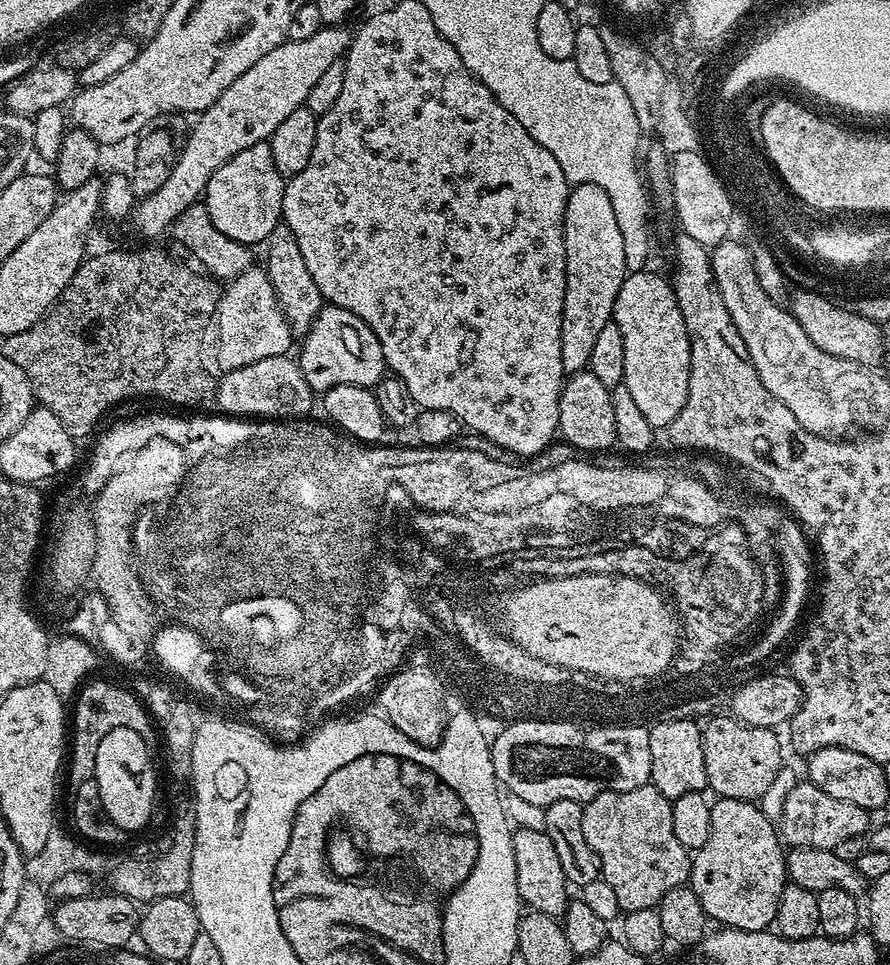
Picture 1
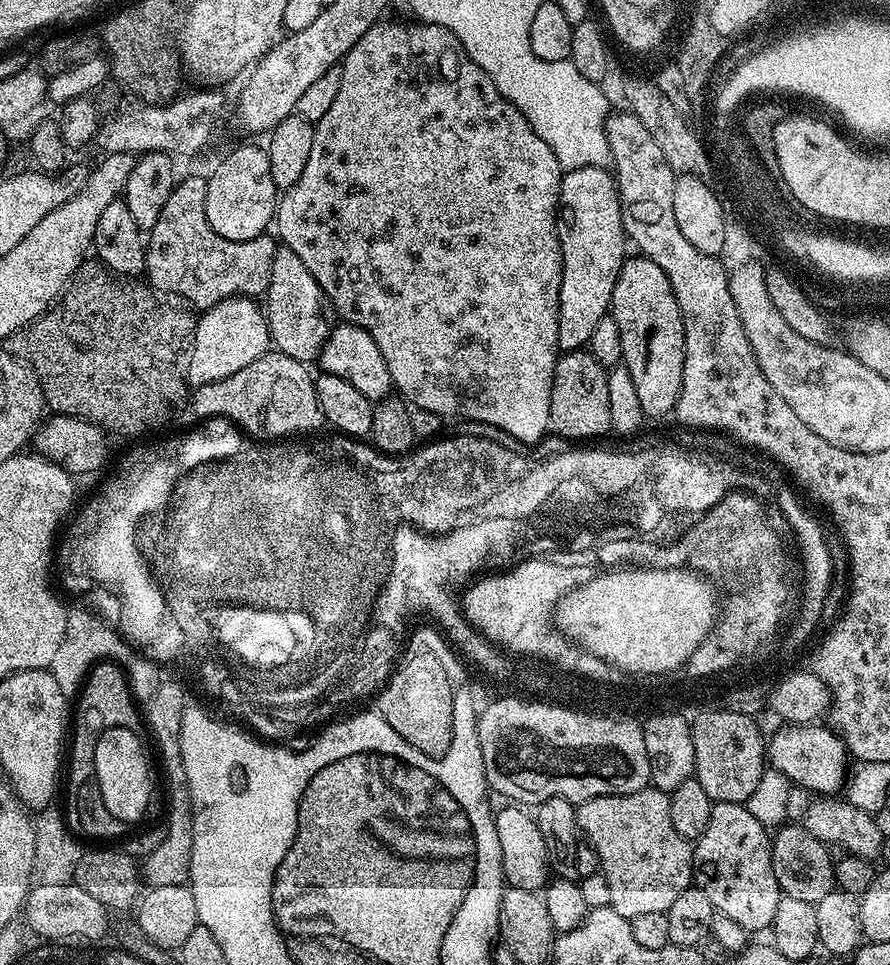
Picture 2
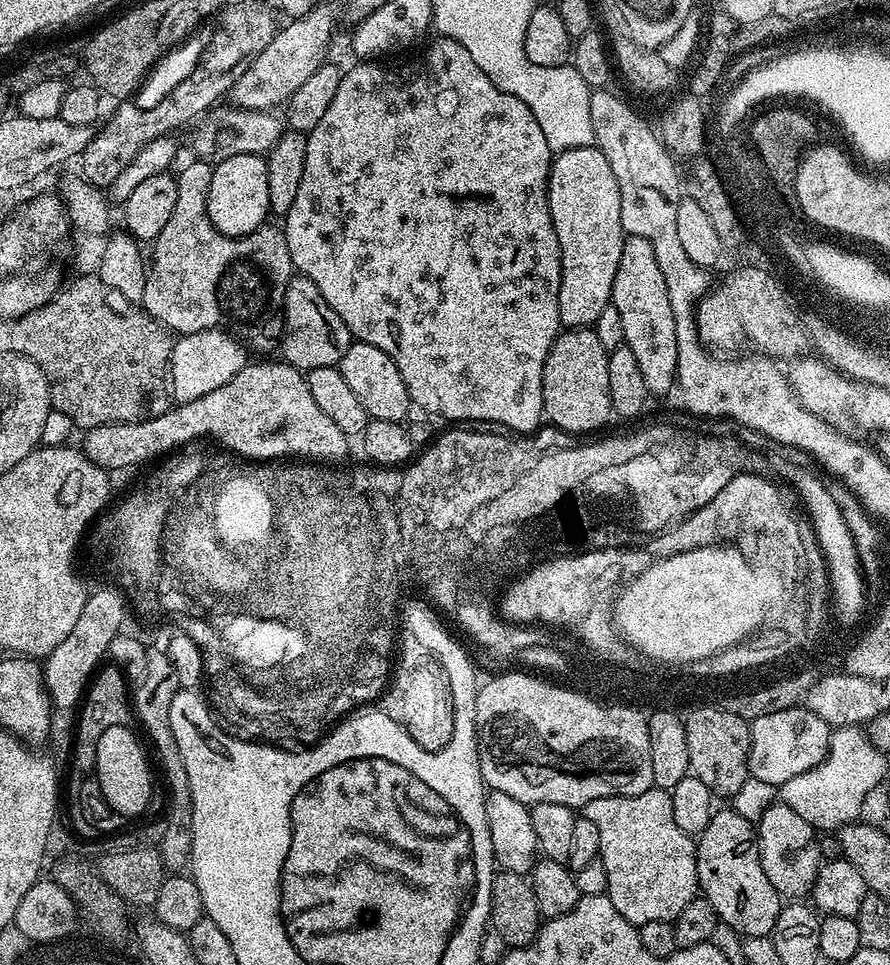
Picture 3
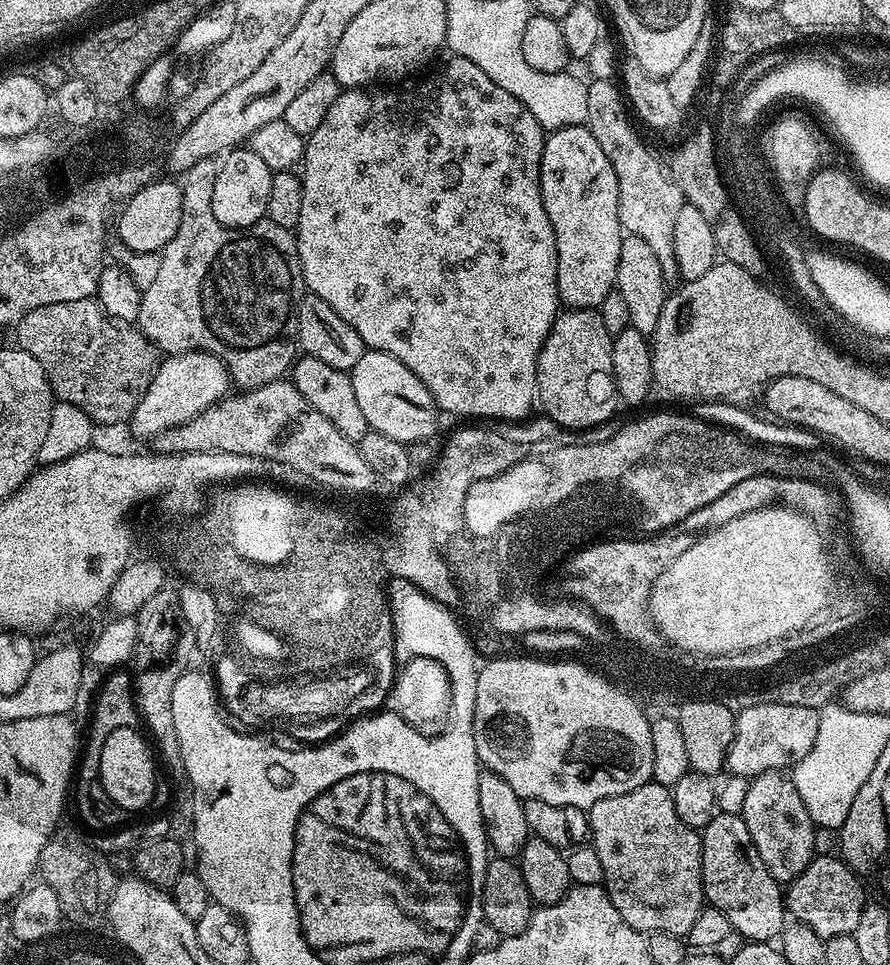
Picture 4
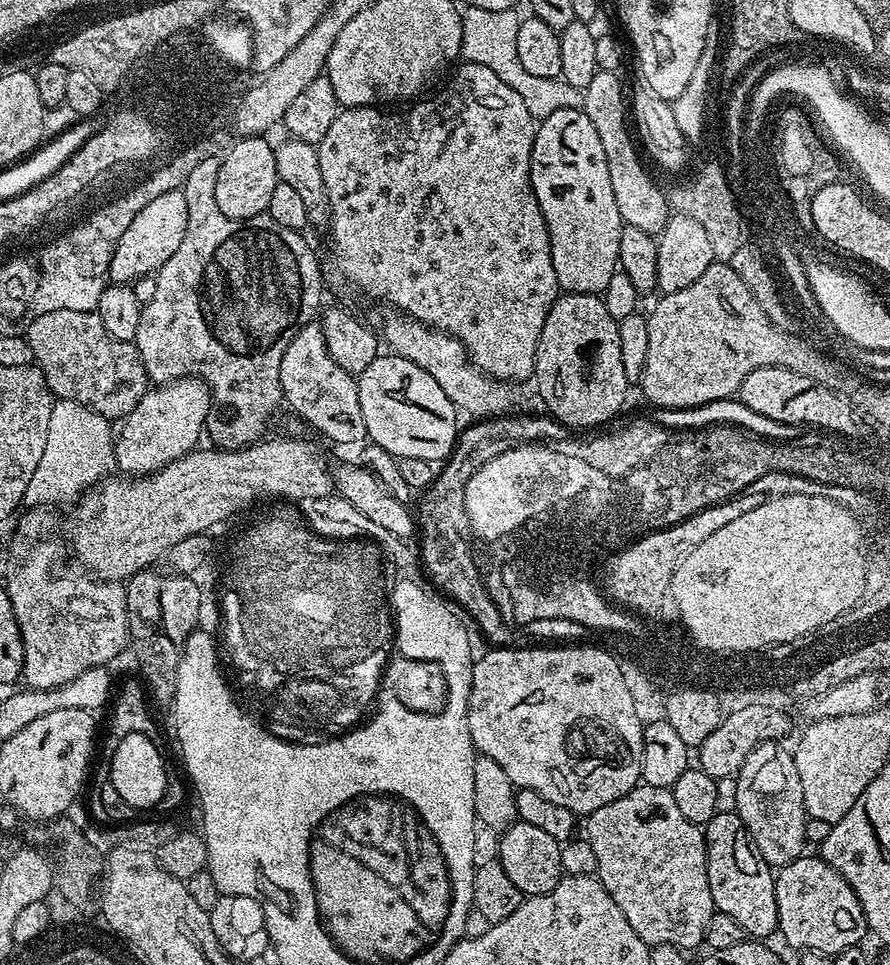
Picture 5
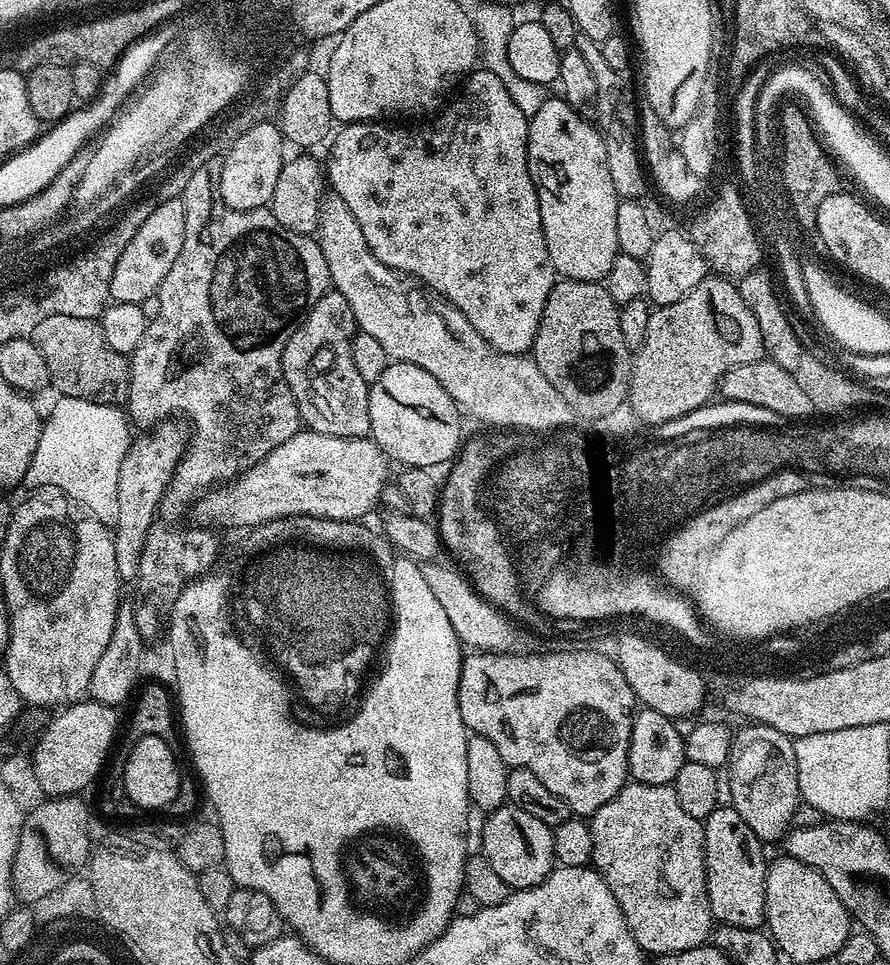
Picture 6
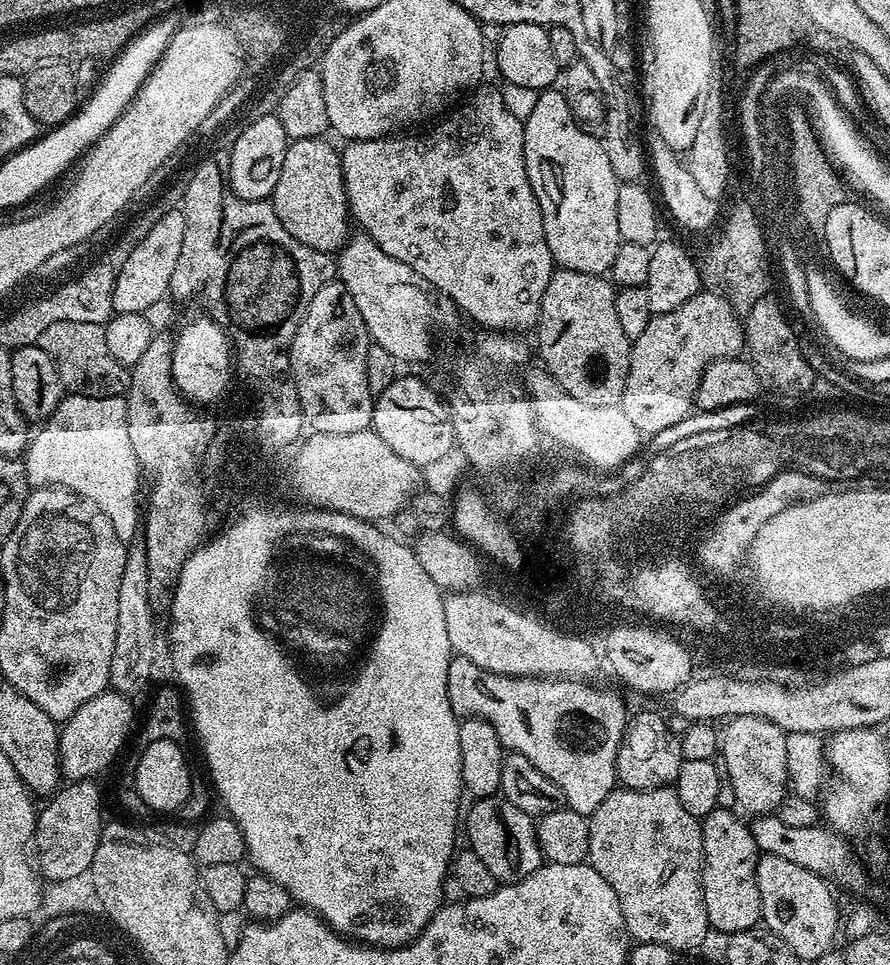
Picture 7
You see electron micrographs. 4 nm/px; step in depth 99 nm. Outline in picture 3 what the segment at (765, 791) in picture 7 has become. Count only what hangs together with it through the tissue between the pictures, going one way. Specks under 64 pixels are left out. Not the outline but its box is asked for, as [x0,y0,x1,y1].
[755,804,822,898]

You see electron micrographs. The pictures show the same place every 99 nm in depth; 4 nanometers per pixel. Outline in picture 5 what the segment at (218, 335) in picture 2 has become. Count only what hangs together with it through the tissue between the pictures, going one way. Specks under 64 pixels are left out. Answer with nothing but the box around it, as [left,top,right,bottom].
[114,376,213,477]

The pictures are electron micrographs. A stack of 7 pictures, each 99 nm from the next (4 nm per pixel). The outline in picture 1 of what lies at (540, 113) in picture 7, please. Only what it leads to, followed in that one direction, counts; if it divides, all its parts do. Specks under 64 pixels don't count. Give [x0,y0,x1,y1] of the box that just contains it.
[560,184,628,374]

